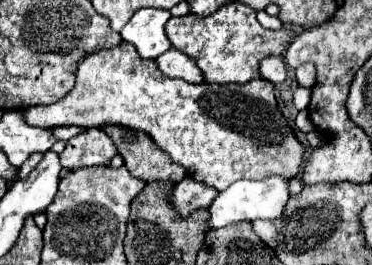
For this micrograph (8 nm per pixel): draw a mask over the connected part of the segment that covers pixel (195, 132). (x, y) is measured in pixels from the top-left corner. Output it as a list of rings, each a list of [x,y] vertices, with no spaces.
[[[121,43],[113,49],[101,49],[79,63],[75,87],[65,99],[51,105],[35,105],[25,109],[27,123],[31,127],[105,127],[121,125],[147,133],[159,149],[163,149],[173,163],[187,169],[187,175],[199,183],[225,191],[239,179],[267,179],[271,175],[295,177],[303,163],[303,145],[295,139],[285,117],[277,109],[273,95],[273,83],[265,79],[253,79],[245,85],[207,85],[187,83],[181,79],[165,77],[155,61],[141,59],[129,43]]]

